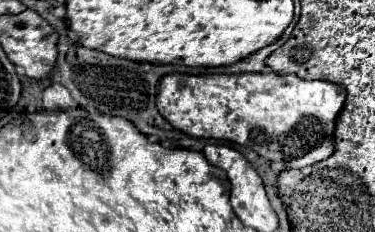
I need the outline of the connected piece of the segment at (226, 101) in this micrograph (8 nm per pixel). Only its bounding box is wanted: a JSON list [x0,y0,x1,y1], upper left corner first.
[156,71,344,169]

